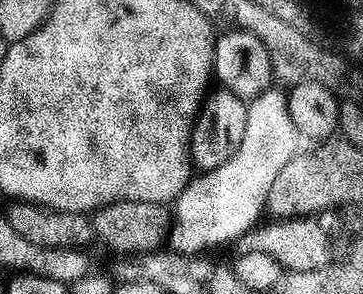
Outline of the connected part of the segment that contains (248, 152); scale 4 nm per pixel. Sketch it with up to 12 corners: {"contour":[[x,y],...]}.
{"contour":[[289,97],[248,101],[223,166],[194,175],[167,244],[196,256],[258,223],[299,151]]}

